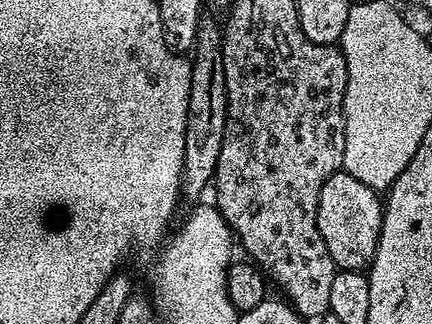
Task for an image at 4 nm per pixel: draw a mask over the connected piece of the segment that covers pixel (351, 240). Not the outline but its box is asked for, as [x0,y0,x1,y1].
[317,171,384,271]

